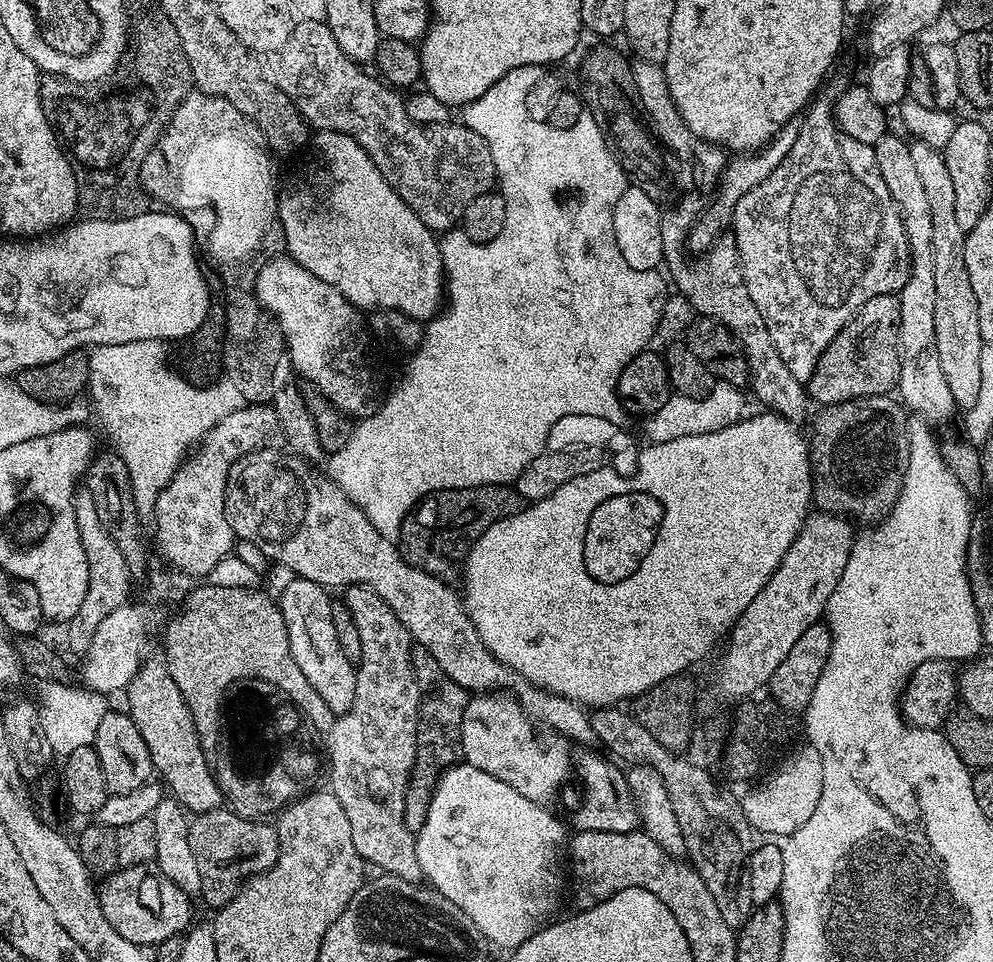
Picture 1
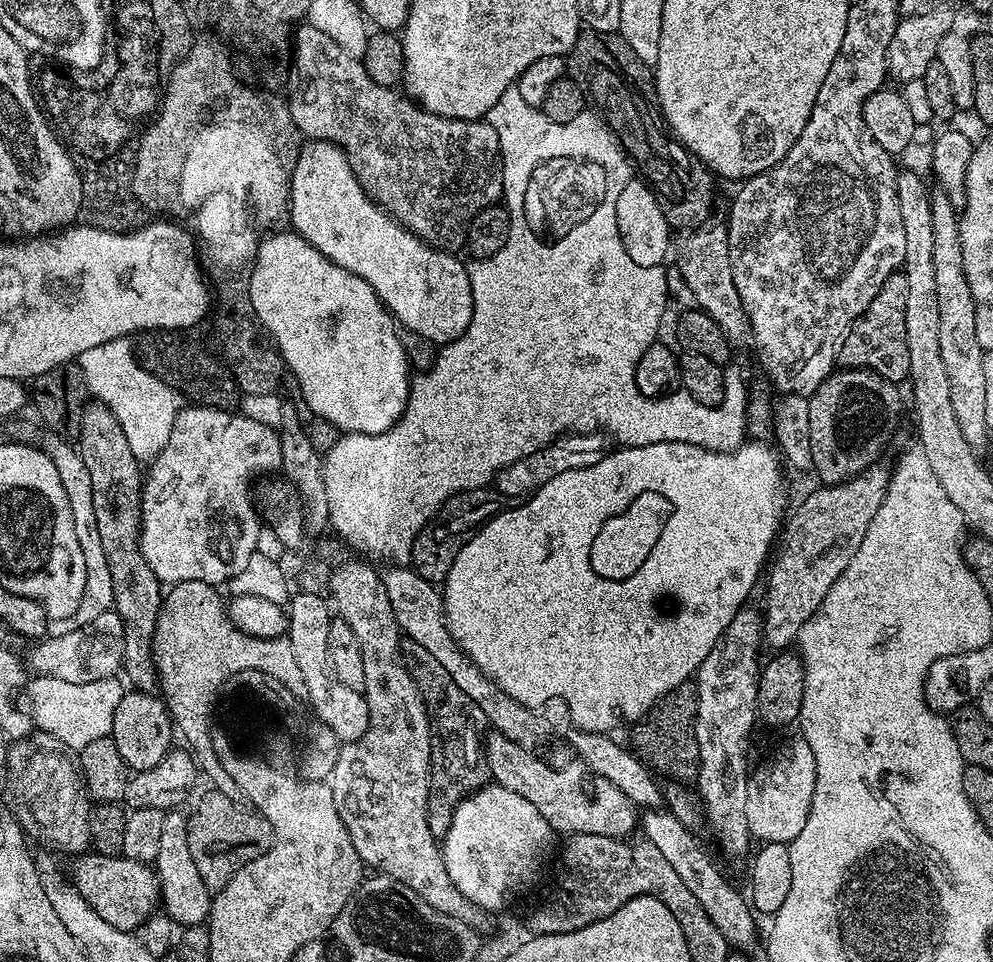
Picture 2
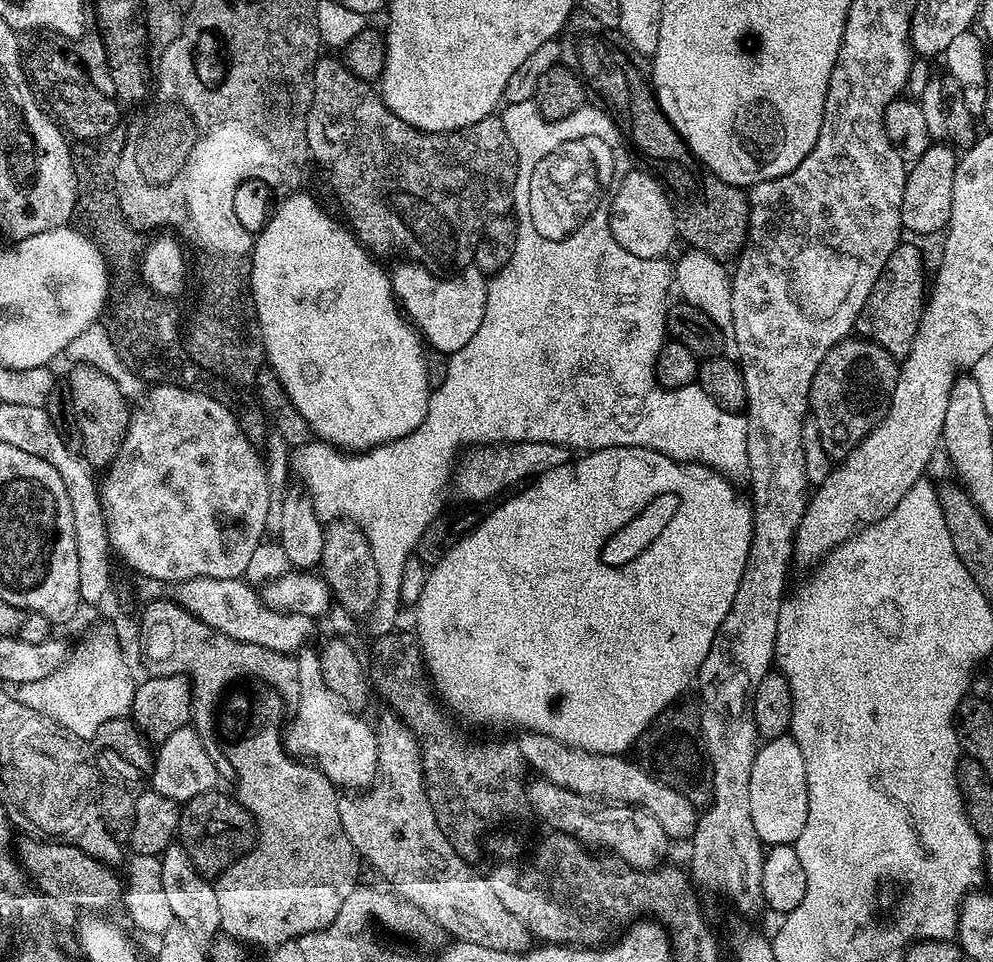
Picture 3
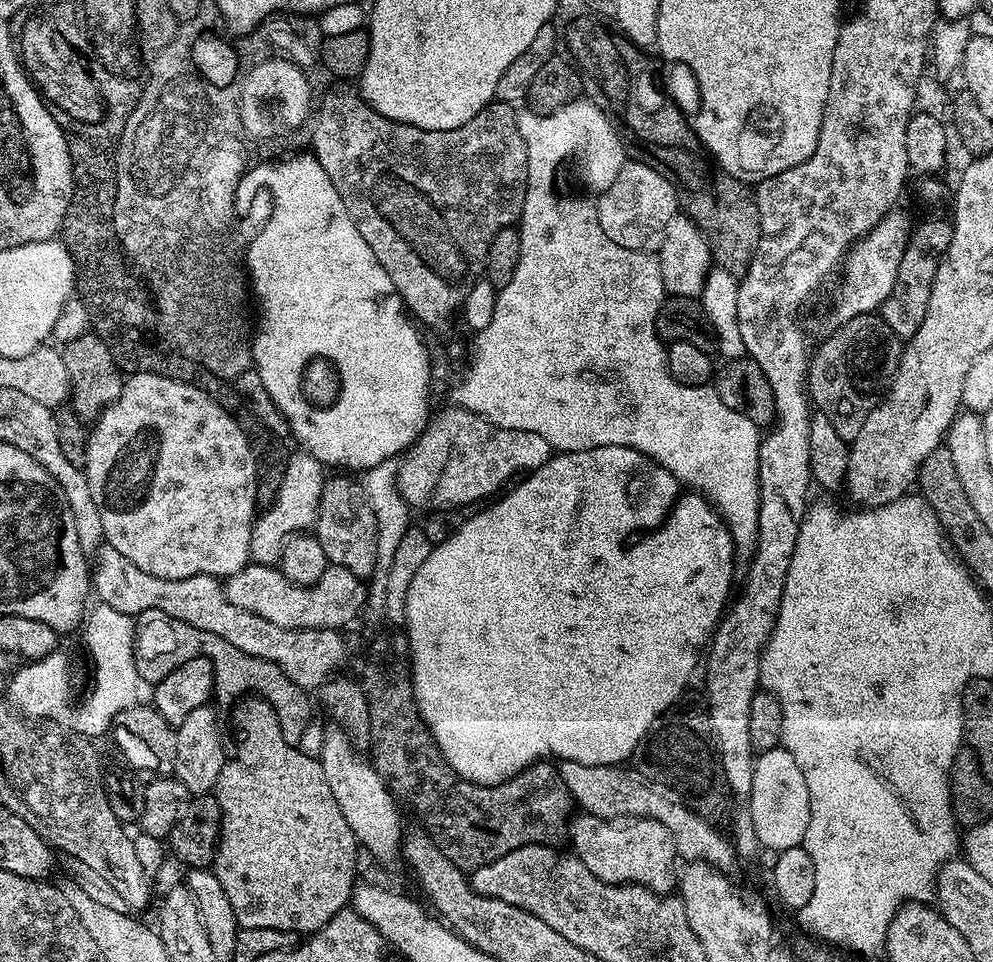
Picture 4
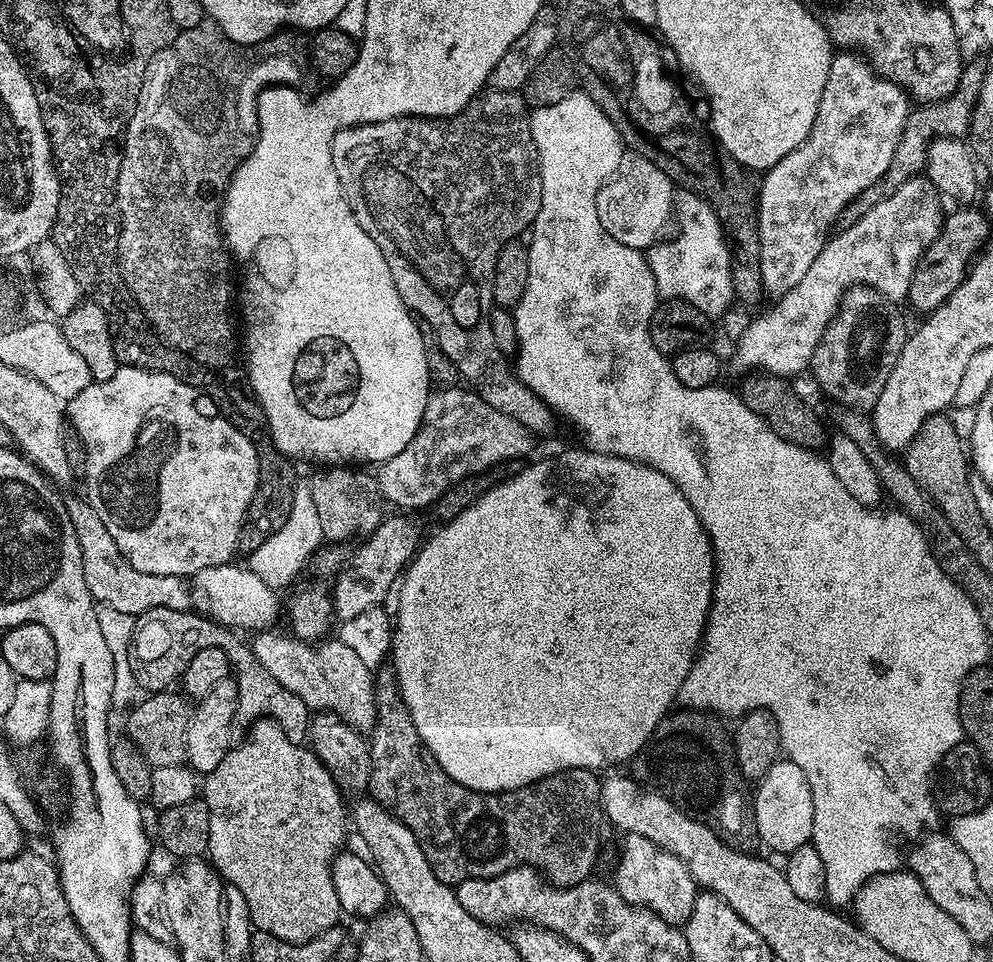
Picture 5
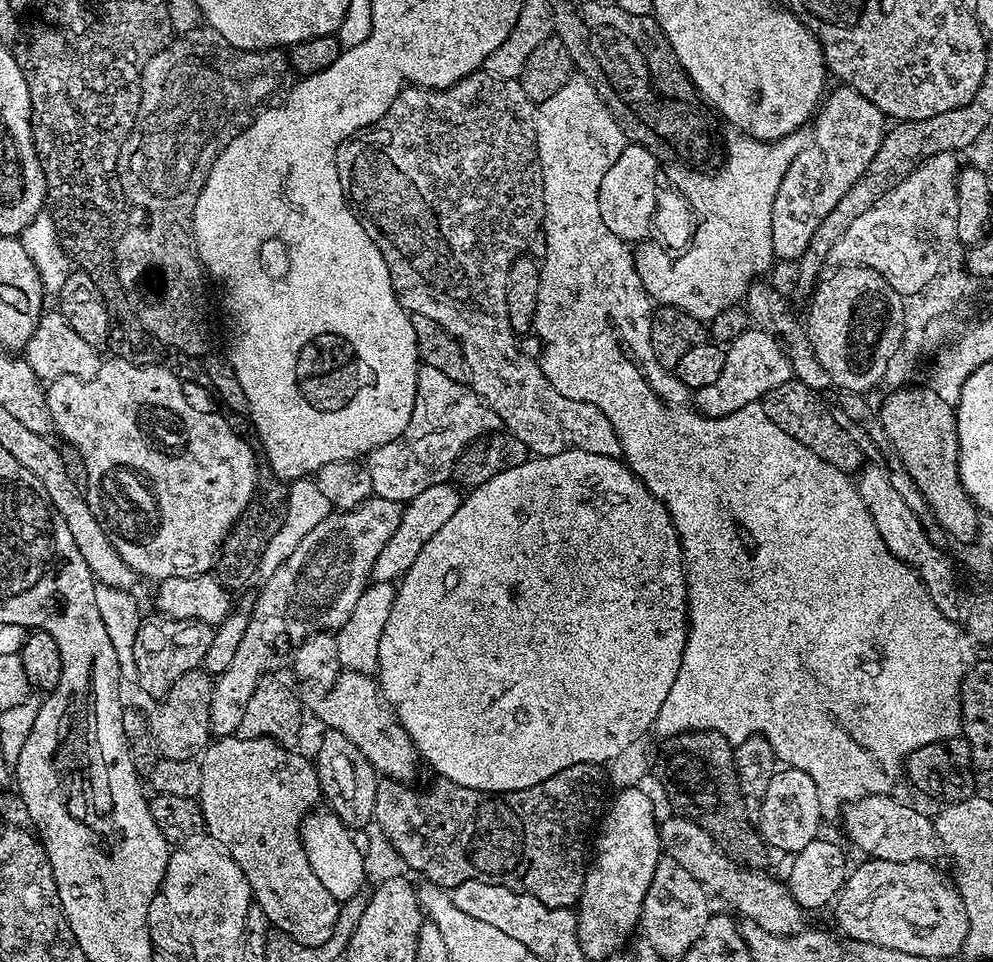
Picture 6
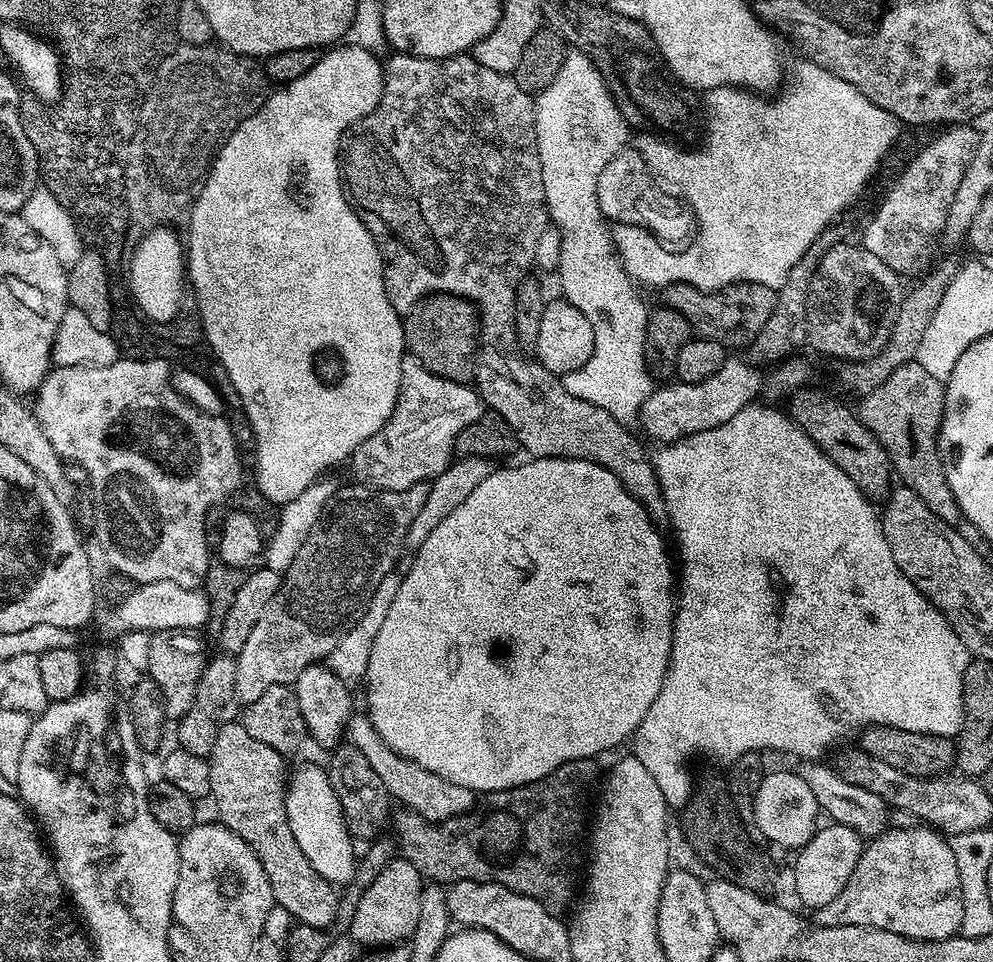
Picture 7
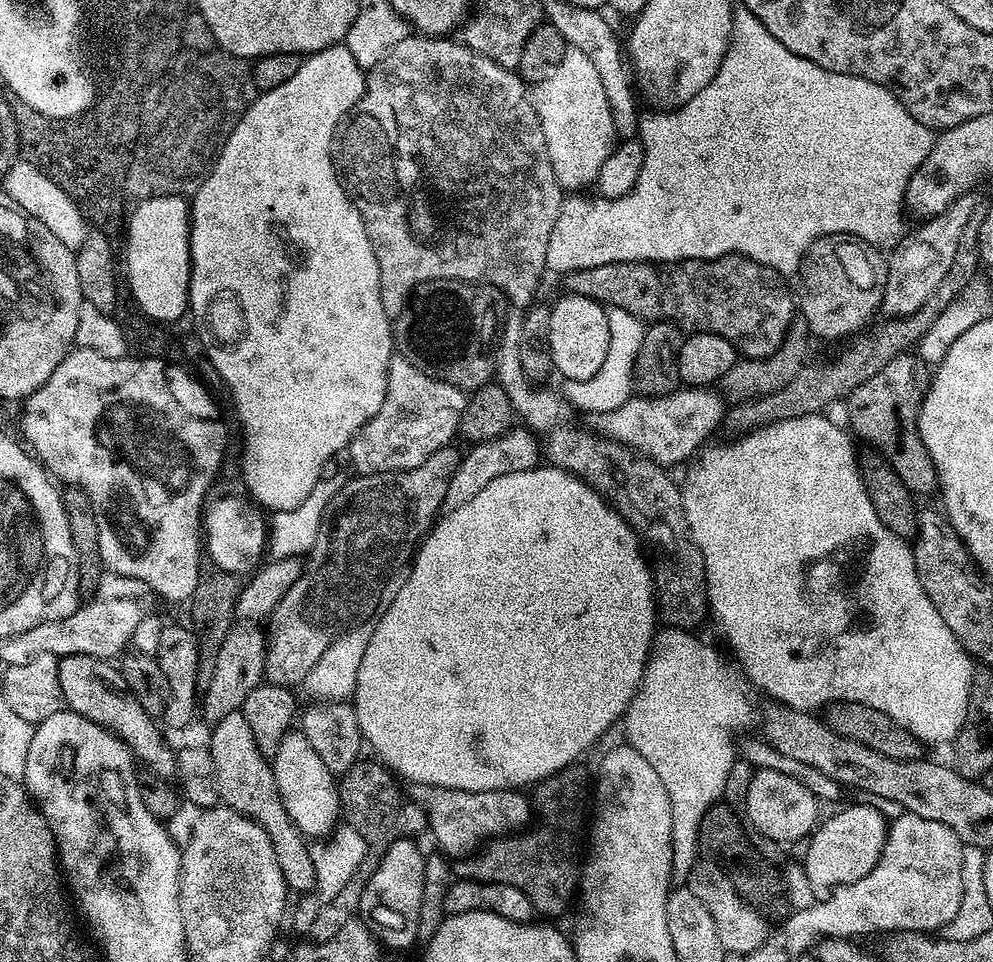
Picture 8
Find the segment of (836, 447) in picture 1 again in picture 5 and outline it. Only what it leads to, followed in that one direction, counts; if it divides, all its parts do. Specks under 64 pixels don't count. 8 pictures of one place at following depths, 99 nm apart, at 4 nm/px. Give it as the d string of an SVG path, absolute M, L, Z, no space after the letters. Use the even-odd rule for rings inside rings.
M849 288L840 302L840 307L836 309L836 315L828 324L828 329L822 334L814 350L810 376L816 379L817 386L830 399L837 400L845 409L870 410L878 402L882 386L886 386L886 378L890 378L890 370L894 370L894 362L898 362L898 354L902 354L902 346L910 335L910 328L904 325L904 320L896 308L899 307L893 301L872 288Z

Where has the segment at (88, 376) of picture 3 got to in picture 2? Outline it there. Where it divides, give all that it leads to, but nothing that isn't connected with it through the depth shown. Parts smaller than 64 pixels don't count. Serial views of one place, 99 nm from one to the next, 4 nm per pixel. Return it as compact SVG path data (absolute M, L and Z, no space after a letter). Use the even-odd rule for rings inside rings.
M89 403L81 412L79 440L78 451L82 462L86 462L90 486L94 486L94 518L98 522L98 535L102 550L106 550L106 562L110 565L110 578L114 582L112 607L124 631L122 672L128 675L127 683L135 691L155 693L158 681L156 663L152 657L152 639L160 613L162 582L154 570L150 570L140 549L142 464L131 452L118 418L102 403Z

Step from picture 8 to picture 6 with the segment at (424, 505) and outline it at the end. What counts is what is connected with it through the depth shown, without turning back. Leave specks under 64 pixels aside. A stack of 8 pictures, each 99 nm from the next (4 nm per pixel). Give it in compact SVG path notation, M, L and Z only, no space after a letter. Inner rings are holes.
M375 494L363 500L356 508L329 511L322 518L322 522L318 522L318 526L314 526L314 530L310 530L310 534L306 534L302 542L298 542L298 550L294 550L294 554L290 554L290 558L286 558L286 562L278 566L274 574L266 577L256 605L250 608L246 634L242 634L242 642L238 646L238 654L234 654L234 662L230 662L224 673L214 680L210 702L213 737L230 736L239 729L236 727L249 711L256 685L262 678L275 673L272 672L275 668L291 661L294 646L299 646L307 636L316 632L335 633L348 621L350 614L354 614L354 606L358 606L358 602L365 599L374 562L378 554L382 554L382 546L390 542L390 534L398 530L398 522L403 513L401 501L387 500Z

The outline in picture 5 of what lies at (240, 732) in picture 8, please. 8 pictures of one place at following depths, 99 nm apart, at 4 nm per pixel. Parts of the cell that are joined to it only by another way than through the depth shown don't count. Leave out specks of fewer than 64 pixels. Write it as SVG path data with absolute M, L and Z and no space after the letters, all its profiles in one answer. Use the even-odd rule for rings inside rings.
M256 718L251 722L253 724L249 726L244 741L240 745L237 743L235 746L229 747L226 758L222 758L222 762L218 762L218 766L214 766L214 770L203 777L202 799L205 806L210 810L210 842L206 856L217 873L231 887L237 888L243 898L246 898L255 931L274 934L275 937L284 939L290 944L304 944L322 934L323 931L330 929L330 927L341 923L342 913L338 902L338 893L334 890L332 862L345 847L344 835L350 832L350 816L346 811L346 804L344 808L343 798L340 797L340 792L342 793L341 785L330 774L330 770L326 770L326 766L317 758L311 747L290 742L290 738L286 738L282 726L278 726L276 720Z

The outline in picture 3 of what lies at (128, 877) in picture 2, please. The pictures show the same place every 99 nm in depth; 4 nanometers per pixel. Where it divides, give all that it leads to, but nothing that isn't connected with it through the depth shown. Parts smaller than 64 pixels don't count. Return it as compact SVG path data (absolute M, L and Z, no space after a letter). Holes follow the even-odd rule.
M24 839L28 840L21 844L19 841L18 844L20 867L49 901L65 900L68 904L77 904L84 908L80 910L89 910L96 914L104 914L107 908L121 903L122 876L115 872L117 869L113 865L104 864L98 858L86 854L85 850L80 850L78 846L62 844L59 840Z

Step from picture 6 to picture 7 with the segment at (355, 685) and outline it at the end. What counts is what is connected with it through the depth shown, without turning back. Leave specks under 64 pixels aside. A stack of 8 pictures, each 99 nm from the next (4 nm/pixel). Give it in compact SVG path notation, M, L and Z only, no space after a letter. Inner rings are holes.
M366 714L353 715L349 720L346 729L347 743L352 744L358 750L362 750L362 755L366 757L366 762L370 762L370 766L378 773L378 778L382 778L382 786L386 786L389 797L393 801L396 800L409 812L417 812L422 818L439 822L449 820L455 816L461 816L463 812L470 812L478 803L477 793L470 791L466 786L458 786L454 782L450 782L446 778L442 778L438 774L434 774L430 770L426 770L426 766L418 766L418 762L410 762L404 756L399 756L393 748L388 745L382 738L382 734L378 734L378 730L374 728L374 722Z

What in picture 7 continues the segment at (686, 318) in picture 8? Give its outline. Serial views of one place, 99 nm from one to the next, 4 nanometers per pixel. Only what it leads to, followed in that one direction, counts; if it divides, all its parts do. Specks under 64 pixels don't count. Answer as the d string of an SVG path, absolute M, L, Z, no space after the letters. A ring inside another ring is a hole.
M750 283L730 285L719 292L700 292L689 284L669 284L662 292L664 295L663 303L684 315L689 324L692 325L692 331L697 337L713 340L732 350L742 347L743 344L744 347L751 345L759 332L766 326L766 322L770 322L776 309L776 294L777 289Z

